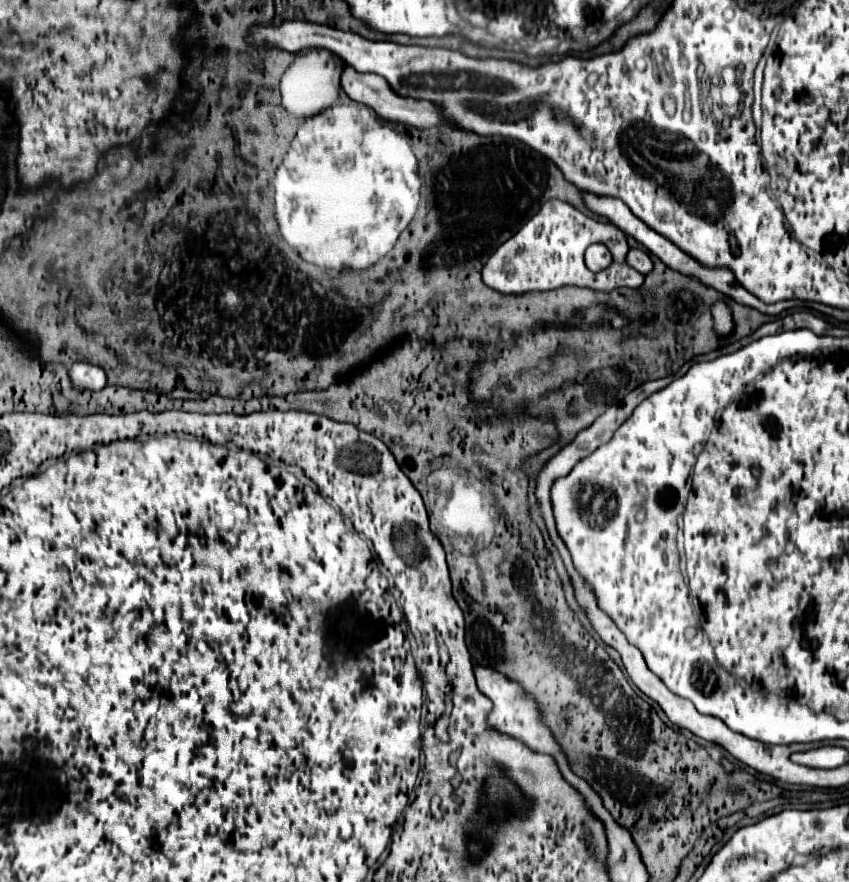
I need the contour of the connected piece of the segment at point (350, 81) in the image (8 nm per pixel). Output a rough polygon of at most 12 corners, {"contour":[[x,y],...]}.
{"contour":[[344,67],[340,87],[386,121],[440,127],[432,103],[404,99],[378,75]]}

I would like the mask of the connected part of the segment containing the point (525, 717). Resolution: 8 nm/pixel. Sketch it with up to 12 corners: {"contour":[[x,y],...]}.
{"contour":[[474,667],[488,729],[552,755],[556,741],[518,683]]}

